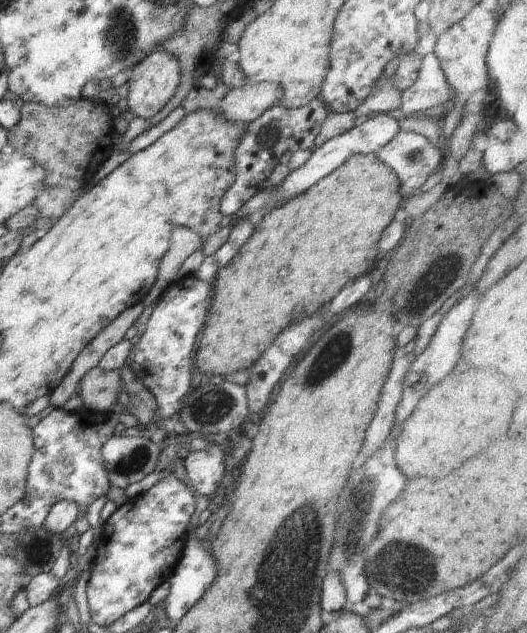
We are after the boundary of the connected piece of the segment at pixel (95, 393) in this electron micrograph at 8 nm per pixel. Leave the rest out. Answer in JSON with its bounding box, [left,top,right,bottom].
[78,366,123,413]

